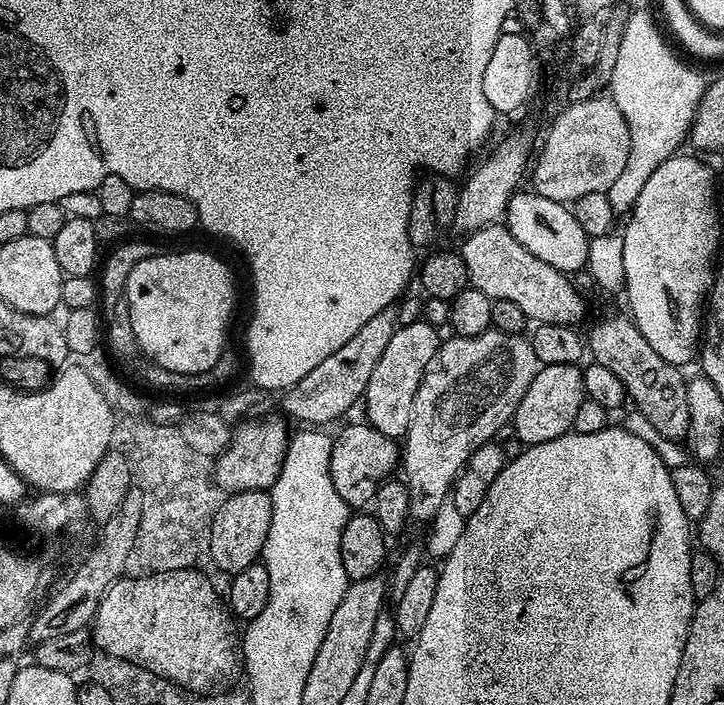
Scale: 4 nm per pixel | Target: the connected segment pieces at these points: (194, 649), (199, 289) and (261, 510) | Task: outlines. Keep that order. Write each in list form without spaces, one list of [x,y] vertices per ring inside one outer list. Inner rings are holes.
[[[194,569],[170,570],[162,574],[150,574],[142,578],[121,578],[104,593],[102,602],[98,606],[94,623],[90,628],[91,635],[100,636],[100,644],[108,648],[108,652],[116,652],[116,656],[128,656],[128,662],[148,664],[148,668],[156,668],[156,672],[164,672],[164,676],[172,676],[172,680],[180,680],[180,684],[188,684],[188,688],[224,688],[232,676],[236,676],[236,639],[232,636],[232,624],[228,624],[228,615],[220,612],[220,603],[217,596],[212,596],[212,588],[204,584],[204,573]]]
[[[164,252],[130,270],[126,299],[130,322],[145,357],[184,375],[208,371],[225,351],[228,323],[236,304],[232,272],[212,252]]]
[[[246,490],[225,495],[221,499],[218,510],[214,514],[214,522],[210,526],[210,546],[208,553],[217,569],[224,574],[235,574],[246,570],[246,566],[257,563],[264,555],[266,538],[270,534],[270,518],[272,517],[272,498],[267,491]]]

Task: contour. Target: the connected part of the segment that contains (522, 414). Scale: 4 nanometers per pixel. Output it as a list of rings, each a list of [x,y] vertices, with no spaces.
[[[567,364],[566,366],[543,365],[536,373],[534,382],[530,382],[530,390],[522,394],[522,402],[518,402],[516,412],[510,421],[511,431],[516,431],[516,436],[521,440],[521,445],[541,444],[550,442],[559,436],[565,436],[572,431],[572,423],[578,414],[578,406],[586,399],[584,395],[584,369],[580,364]]]

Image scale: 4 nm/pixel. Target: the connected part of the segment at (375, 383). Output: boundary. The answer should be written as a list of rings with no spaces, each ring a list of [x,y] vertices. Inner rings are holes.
[[[421,318],[413,325],[397,327],[394,338],[386,345],[382,358],[378,358],[378,366],[370,374],[370,382],[366,382],[366,390],[362,397],[362,409],[367,423],[374,430],[393,438],[403,438],[408,434],[410,418],[414,410],[414,394],[418,394],[418,386],[422,378],[433,367],[436,352],[442,343],[441,333]]]

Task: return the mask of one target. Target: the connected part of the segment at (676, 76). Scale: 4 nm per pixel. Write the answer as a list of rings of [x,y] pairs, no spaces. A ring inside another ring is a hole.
[[[636,12],[624,20],[622,42],[618,46],[618,62],[614,62],[610,81],[610,99],[618,106],[618,110],[622,110],[622,118],[626,118],[626,126],[630,130],[630,158],[627,159],[622,174],[618,174],[618,182],[614,182],[614,186],[610,186],[607,191],[613,213],[631,213],[632,207],[640,200],[642,186],[646,186],[650,174],[654,174],[654,170],[658,170],[662,162],[681,151],[680,143],[689,139],[692,119],[696,116],[696,108],[700,105],[705,87],[706,80],[672,53],[659,26],[646,13]]]

